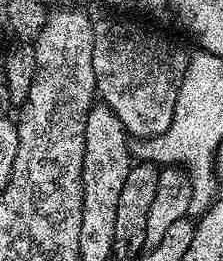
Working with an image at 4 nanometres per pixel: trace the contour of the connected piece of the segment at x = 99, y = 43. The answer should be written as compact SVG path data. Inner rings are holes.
M99 21L92 26L94 31L94 79L99 100L108 105L118 115L122 127L132 139L161 137L174 119L174 103L186 75L189 54L183 53L172 41L143 29L140 25L131 25L128 21Z

